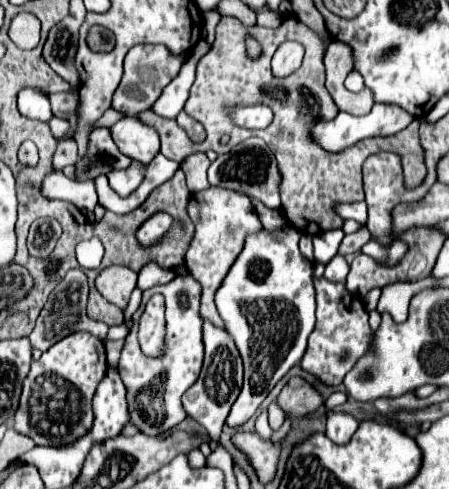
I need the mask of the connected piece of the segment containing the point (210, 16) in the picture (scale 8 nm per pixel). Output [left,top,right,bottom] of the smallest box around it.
[203,9,221,44]

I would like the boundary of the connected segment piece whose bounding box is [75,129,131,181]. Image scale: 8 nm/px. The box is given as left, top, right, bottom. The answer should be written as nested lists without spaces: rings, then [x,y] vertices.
[[[95,129],[89,135],[89,145],[85,157],[81,157],[75,163],[75,173],[77,181],[87,181],[95,179],[99,175],[105,175],[111,169],[125,169],[125,165],[131,159],[119,153],[117,145],[111,139],[109,129]]]

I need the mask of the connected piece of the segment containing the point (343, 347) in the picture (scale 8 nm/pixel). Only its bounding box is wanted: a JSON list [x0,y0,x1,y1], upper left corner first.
[301,277,373,387]

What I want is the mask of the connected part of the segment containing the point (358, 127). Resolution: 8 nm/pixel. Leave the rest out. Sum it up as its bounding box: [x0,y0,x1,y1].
[309,105,413,151]

